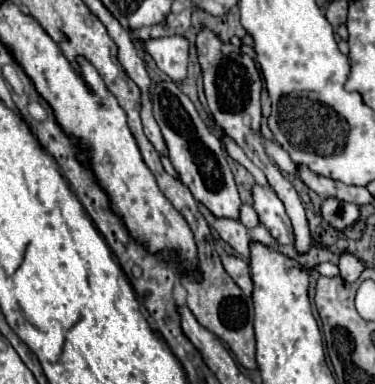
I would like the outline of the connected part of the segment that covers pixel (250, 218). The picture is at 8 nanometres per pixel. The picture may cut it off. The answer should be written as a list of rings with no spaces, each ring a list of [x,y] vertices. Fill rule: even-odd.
[[[242,205],[242,209],[240,209],[240,221],[246,227],[256,227],[258,225],[258,215],[252,209],[252,205]]]

